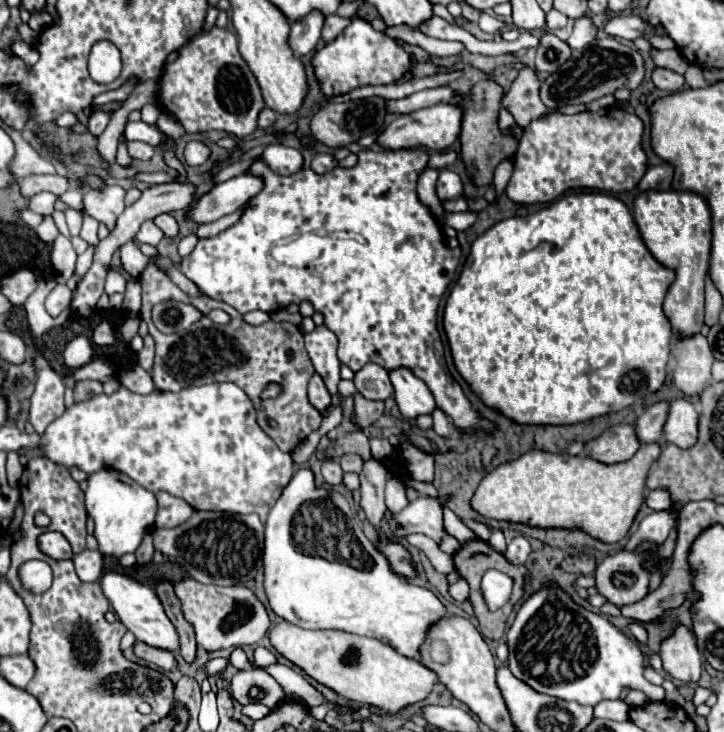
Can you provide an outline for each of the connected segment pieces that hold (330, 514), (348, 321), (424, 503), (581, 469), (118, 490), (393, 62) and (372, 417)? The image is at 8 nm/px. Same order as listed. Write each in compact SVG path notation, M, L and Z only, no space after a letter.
M300 469L282 491L266 521L264 547L264 589L272 611L304 629L340 629L346 633L378 639L398 653L420 659L420 645L426 643L430 627L446 617L444 603L430 591L412 585L388 569L382 553L364 535L360 521L338 489L314 485L314 473Z
M362 149L358 153L356 167L352 167L352 169L336 167L334 171L328 171L324 175L318 175L312 169L300 169L300 171L288 175L288 177L282 177L282 175L276 175L262 159L256 159L246 173L250 173L252 177L260 177L262 183L264 183L264 189L248 201L242 217L238 219L238 223L234 227L218 233L212 239L200 239L196 249L188 257L182 259L180 271L188 279L192 279L202 289L202 293L206 293L212 299L218 299L218 301L224 301L224 303L236 307L240 313L248 313L248 311L254 311L254 309L262 309L262 311L274 313L274 311L286 309L290 303L302 303L302 301L312 303L312 307L318 313L324 315L324 319L326 319L324 325L338 337L338 359L340 359L340 363L346 363L352 371L358 371L362 365L366 365L370 361L378 363L384 369L408 367L408 369L414 371L416 377L420 377L428 385L428 389L432 391L432 395L436 399L436 405L452 419L452 423L456 427L468 429L468 431L482 429L482 431L490 433L492 431L492 423L486 421L486 419L478 419L476 411L470 407L470 401L462 395L460 385L456 385L448 377L446 369L438 363L436 351L434 351L436 341L440 341L440 333L438 333L438 327L436 327L438 303L440 303L440 297L444 295L446 287L454 279L454 273L456 273L456 267L458 267L458 261L460 261L460 249L446 247L442 231L440 231L436 219L432 219L432 213L418 201L416 183L418 183L418 177L422 175L422 171L426 167L428 167L428 153L424 149L402 149L402 151L384 151L384 153Z
M442 497L414 499L410 507L394 515L394 519L390 521L390 527L394 529L398 539L406 537L408 533L424 533L430 539L434 539L444 553L454 555L460 549L460 543L456 537L444 531L442 509L446 503L448 499L442 499Z
M656 443L642 445L630 461L606 467L586 455L572 457L528 451L488 473L474 491L470 505L486 519L524 523L540 529L582 529L602 543L618 543L642 505L646 475L658 455L660 447Z
M100 469L88 475L86 509L88 515L94 519L94 535L98 539L102 555L122 557L126 553L134 553L142 541L142 535L148 531L150 525L154 525L156 497L152 491L144 489L128 475L114 469Z
M356 19L342 31L342 35L316 51L310 63L320 83L320 91L324 95L338 95L362 85L388 85L398 81L408 71L408 53L396 39L378 33L368 21Z
M360 393L354 395L354 411L356 411L356 417L358 417L358 423L362 427L370 427L378 417L382 417L384 413L384 401L368 401L364 399Z

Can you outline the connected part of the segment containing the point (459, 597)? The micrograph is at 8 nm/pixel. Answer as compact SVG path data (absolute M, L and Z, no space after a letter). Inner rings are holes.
M460 579L458 583L454 583L454 585L450 585L450 587L448 587L448 593L452 595L452 599L454 599L454 601L462 603L462 601L466 601L466 599L468 599L468 595L470 595L470 587L468 587L468 583L466 583L464 579Z

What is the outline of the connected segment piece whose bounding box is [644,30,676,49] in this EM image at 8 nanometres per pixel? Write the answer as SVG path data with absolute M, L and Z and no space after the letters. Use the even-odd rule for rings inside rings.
M652 30L644 33L644 38L657 49L674 49L675 43L667 36L659 37L653 34Z

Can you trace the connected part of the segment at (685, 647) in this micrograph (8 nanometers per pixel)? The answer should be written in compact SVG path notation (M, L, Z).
M678 623L676 629L662 639L660 657L664 669L672 677L684 683L696 683L700 679L700 653L696 649L696 639L686 625Z

